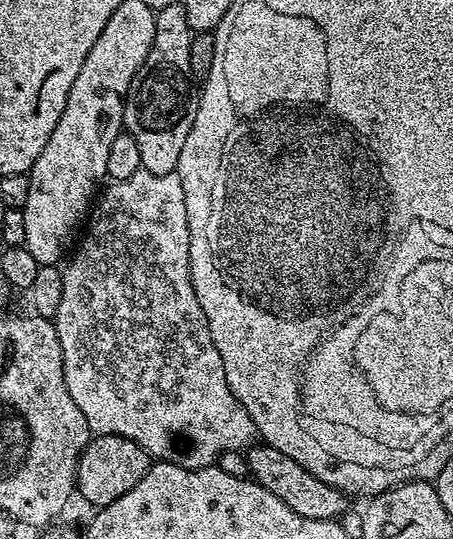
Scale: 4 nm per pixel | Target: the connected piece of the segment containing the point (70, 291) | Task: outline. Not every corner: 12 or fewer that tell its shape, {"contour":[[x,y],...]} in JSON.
{"contour":[[175,173],[110,182],[61,271],[94,436],[212,467],[259,432]]}

